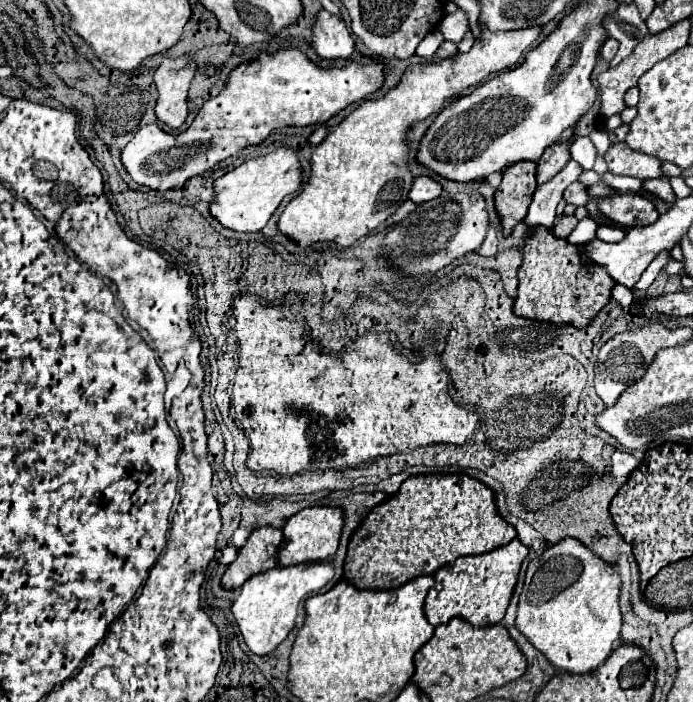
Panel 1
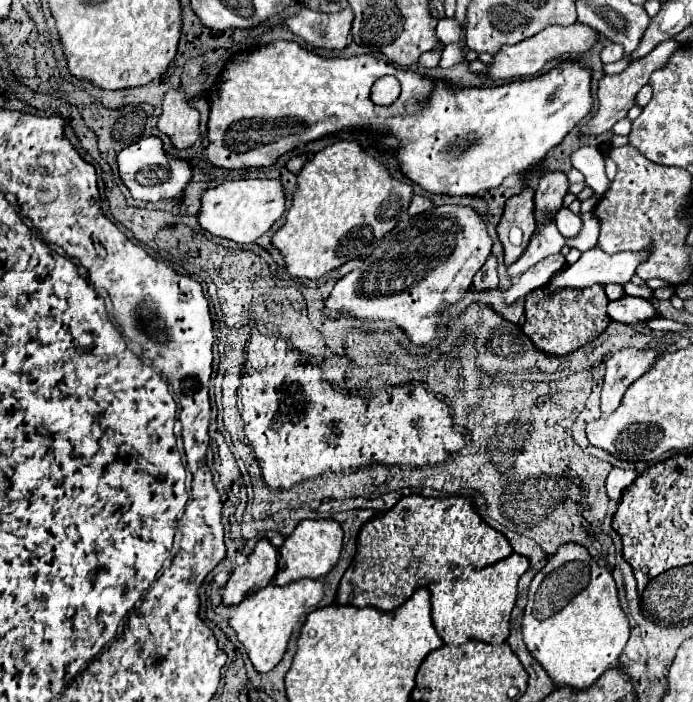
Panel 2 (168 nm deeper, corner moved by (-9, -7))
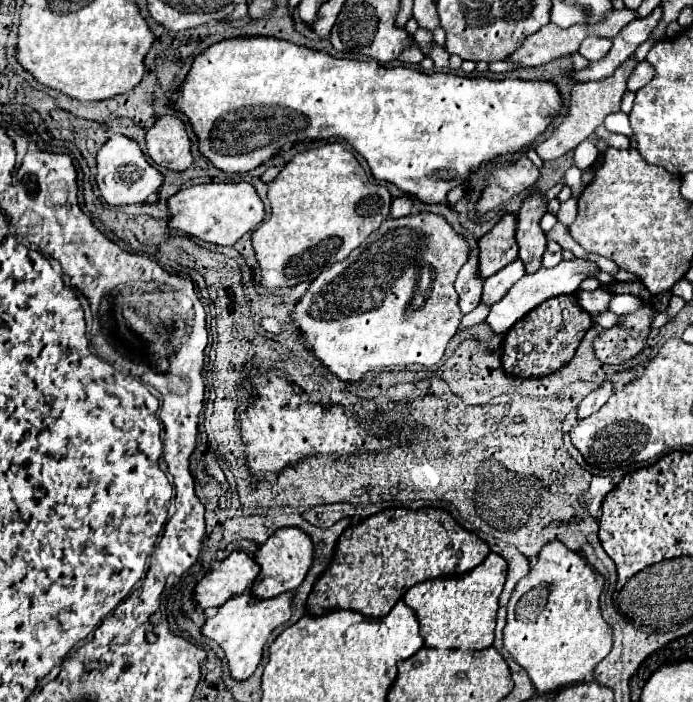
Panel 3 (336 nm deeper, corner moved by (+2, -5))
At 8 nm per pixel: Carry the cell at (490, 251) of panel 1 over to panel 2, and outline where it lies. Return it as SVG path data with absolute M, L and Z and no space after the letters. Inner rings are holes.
M492 254L492 256L484 262L484 266L476 272L476 276L474 276L474 288L476 288L476 290L496 288L496 286L498 286L498 272L496 272L496 268L498 268L498 260L496 260L496 256Z

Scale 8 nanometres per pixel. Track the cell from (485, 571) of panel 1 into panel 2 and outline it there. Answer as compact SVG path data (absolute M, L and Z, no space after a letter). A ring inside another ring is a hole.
M514 552L496 564L472 570L456 580L432 582L428 586L432 592L432 622L440 638L446 644L462 644L474 638L490 644L504 642L510 632L510 612L516 602L518 580L528 568L528 558Z

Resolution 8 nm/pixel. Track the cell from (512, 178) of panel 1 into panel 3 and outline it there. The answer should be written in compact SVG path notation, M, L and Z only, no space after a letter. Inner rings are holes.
M507 214L501 222L479 240L479 276L489 278L503 266L517 260L515 216Z

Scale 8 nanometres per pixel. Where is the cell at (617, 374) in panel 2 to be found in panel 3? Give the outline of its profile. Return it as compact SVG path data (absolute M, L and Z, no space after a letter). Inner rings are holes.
M603 382L603 386L597 392L591 392L587 398L583 398L577 406L577 418L587 418L591 414L595 414L613 394L613 384L611 382Z

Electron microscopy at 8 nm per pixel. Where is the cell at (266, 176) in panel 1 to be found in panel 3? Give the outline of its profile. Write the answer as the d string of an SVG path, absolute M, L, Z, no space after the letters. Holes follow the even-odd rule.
M237 182L237 184L199 184L189 186L185 190L179 190L167 200L169 208L169 228L181 230L187 236L219 244L219 246L231 246L235 244L245 232L253 230L265 216L263 204L255 192L255 188L249 182Z

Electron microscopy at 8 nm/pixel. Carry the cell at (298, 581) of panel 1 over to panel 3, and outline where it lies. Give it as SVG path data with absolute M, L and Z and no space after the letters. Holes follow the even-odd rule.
M245 592L241 596L227 600L223 606L217 608L215 616L205 620L205 624L201 626L201 634L221 646L227 658L231 678L247 680L255 672L255 668L261 662L263 648L269 640L269 634L291 618L291 598L293 594L285 592L273 600L257 600L249 592Z

